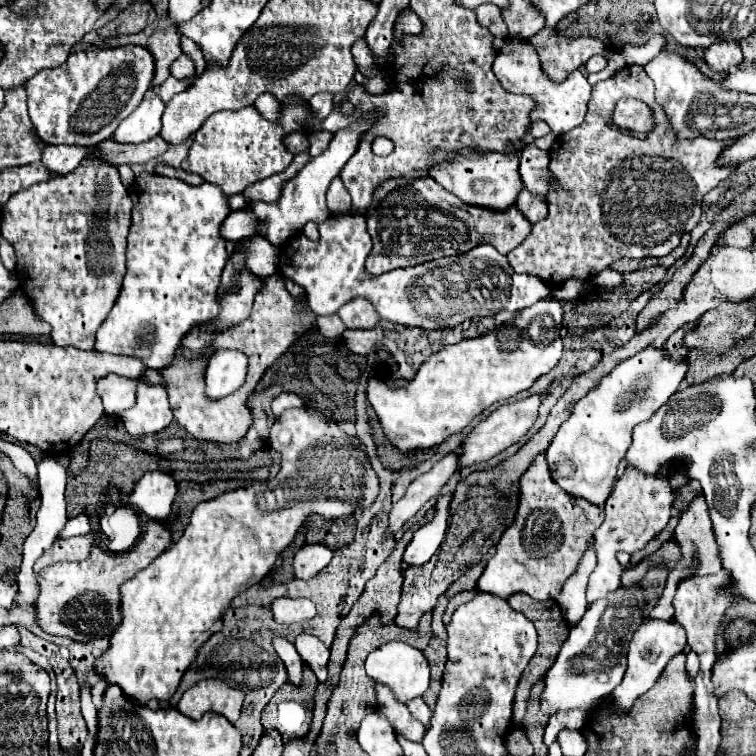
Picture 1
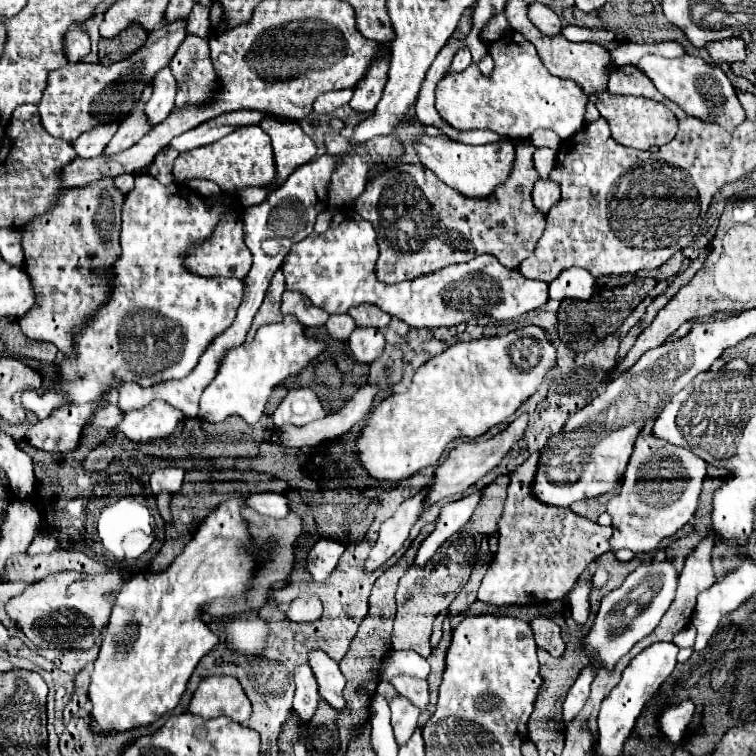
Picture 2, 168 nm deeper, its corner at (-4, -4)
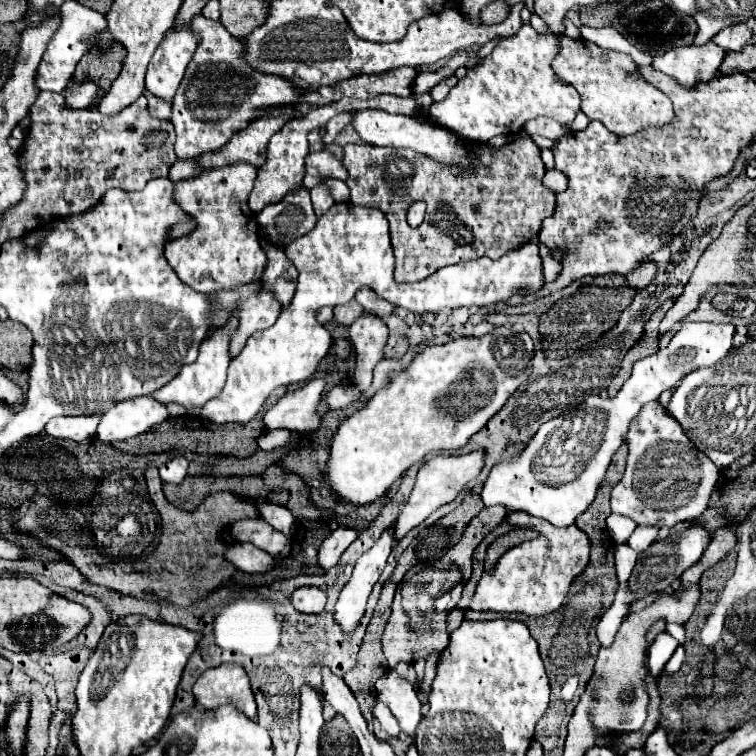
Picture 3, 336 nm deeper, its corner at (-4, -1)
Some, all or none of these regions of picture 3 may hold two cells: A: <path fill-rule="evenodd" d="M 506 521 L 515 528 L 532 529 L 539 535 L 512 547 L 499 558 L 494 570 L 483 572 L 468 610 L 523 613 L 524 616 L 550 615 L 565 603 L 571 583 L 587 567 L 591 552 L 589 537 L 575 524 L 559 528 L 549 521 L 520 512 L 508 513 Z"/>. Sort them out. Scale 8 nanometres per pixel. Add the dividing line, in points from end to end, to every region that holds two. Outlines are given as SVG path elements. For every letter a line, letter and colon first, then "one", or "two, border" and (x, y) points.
A: one

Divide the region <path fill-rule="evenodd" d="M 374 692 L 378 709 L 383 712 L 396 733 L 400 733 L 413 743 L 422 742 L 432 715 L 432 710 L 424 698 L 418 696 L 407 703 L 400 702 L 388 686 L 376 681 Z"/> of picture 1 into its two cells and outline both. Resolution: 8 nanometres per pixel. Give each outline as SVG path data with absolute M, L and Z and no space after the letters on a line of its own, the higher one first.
M374 681L374 692L378 709L383 712L396 733L413 743L422 742L426 727L413 717L406 703L396 699L393 691L383 683Z
M418 696L415 699L408 700L406 706L416 720L419 720L424 727L429 727L432 710L429 709L423 697Z

